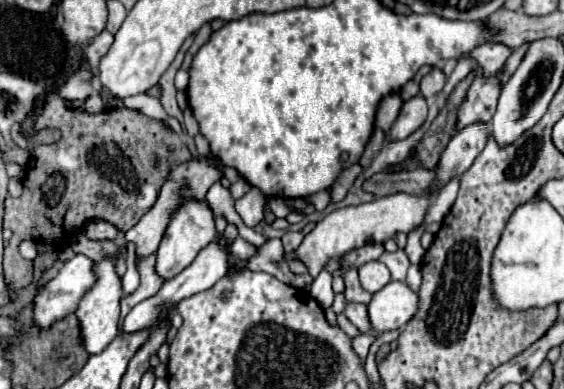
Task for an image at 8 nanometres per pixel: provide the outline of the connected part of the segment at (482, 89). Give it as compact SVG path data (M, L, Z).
M476 76L472 86L468 88L464 102L458 108L456 132L466 128L468 124L476 124L476 122L488 124L496 110L498 96L500 96L500 84L496 76L490 76L490 78Z

